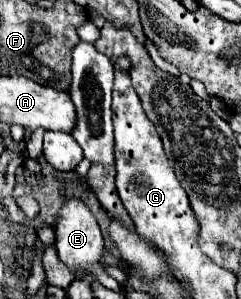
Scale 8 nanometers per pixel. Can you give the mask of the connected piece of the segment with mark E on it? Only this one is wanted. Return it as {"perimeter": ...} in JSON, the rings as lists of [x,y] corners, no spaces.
{"perimeter":[[[69,198],[63,202],[57,216],[55,246],[59,258],[71,272],[75,272],[77,266],[87,270],[89,264],[99,262],[103,252],[103,236],[95,216],[83,200]]]}

